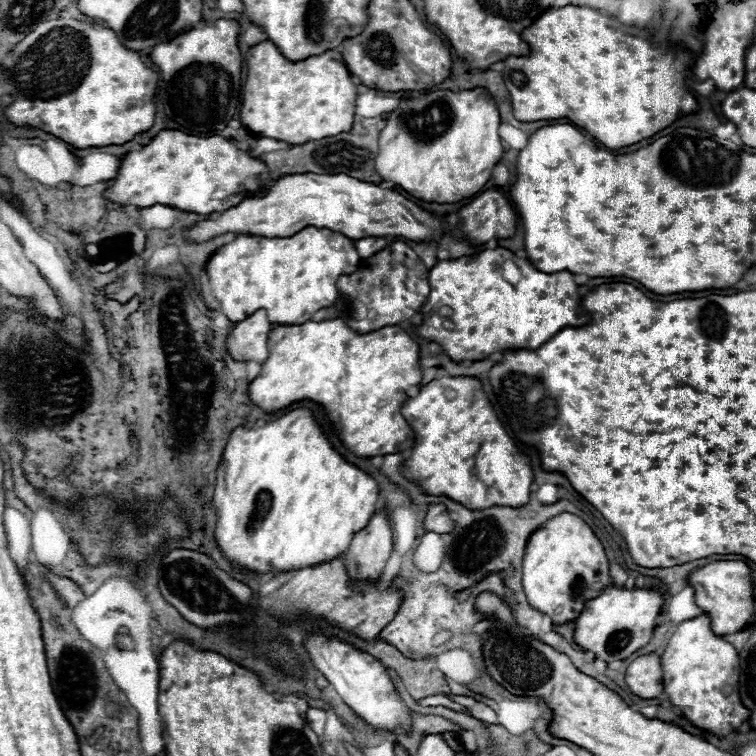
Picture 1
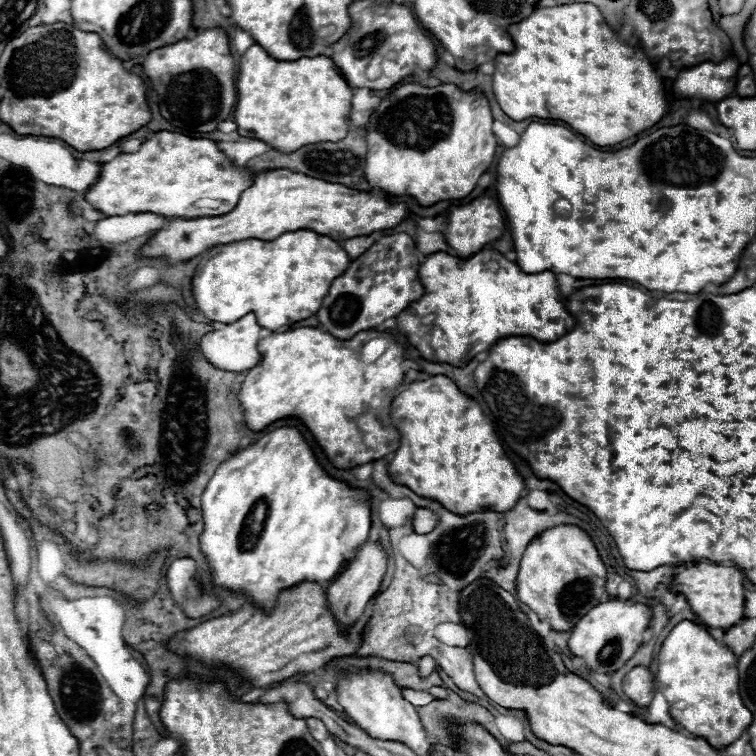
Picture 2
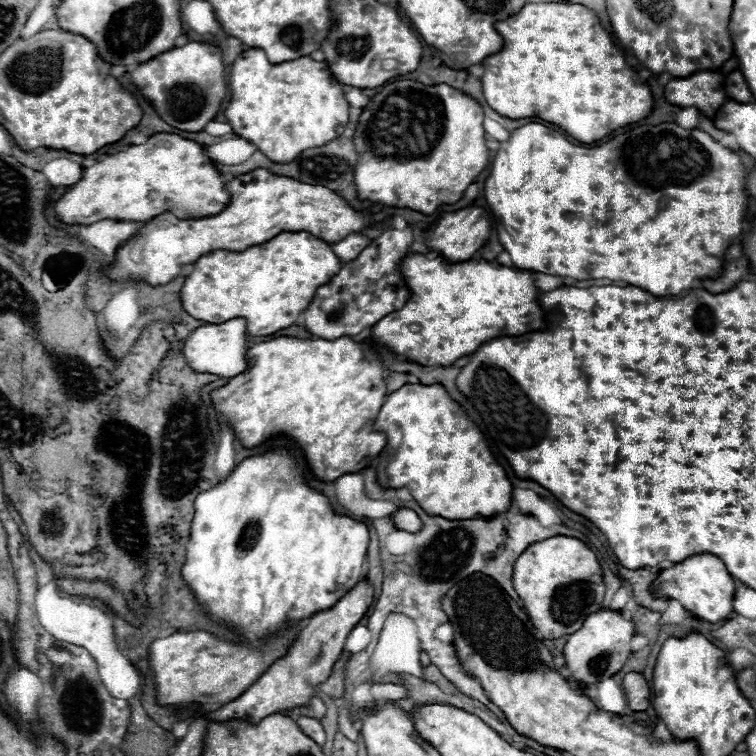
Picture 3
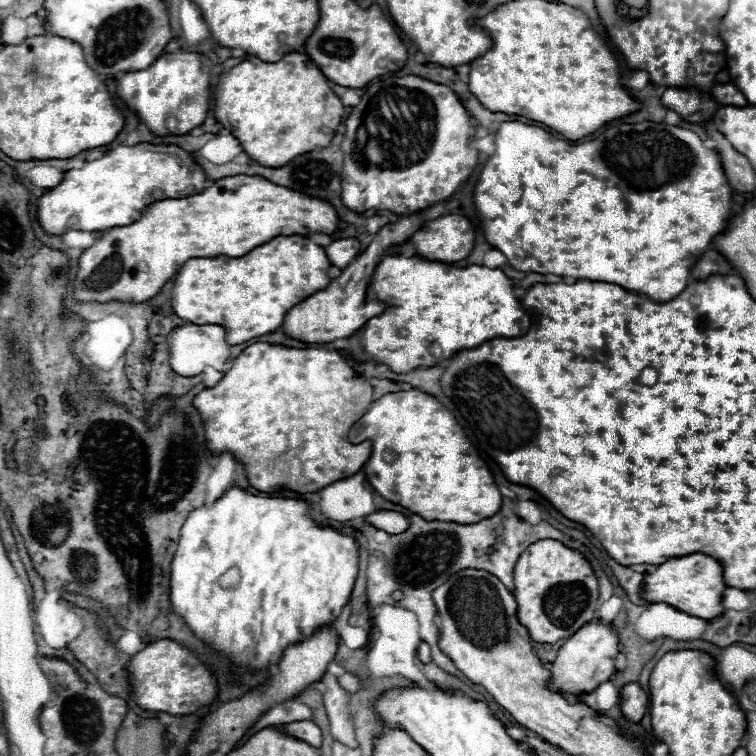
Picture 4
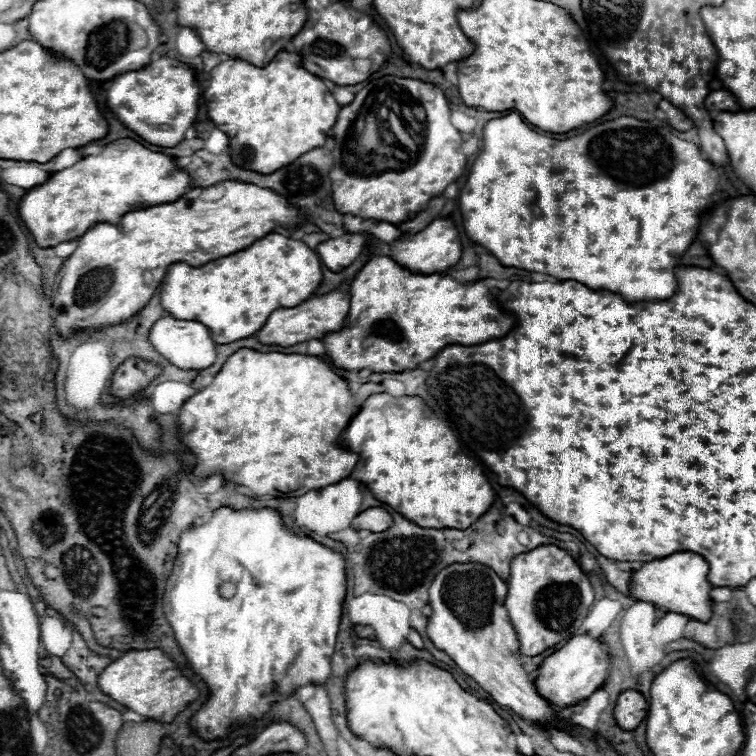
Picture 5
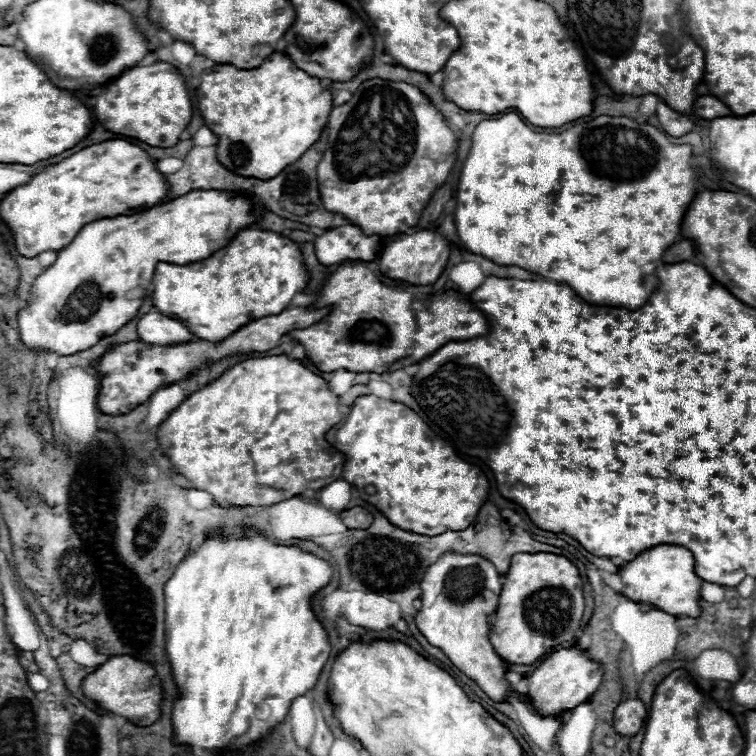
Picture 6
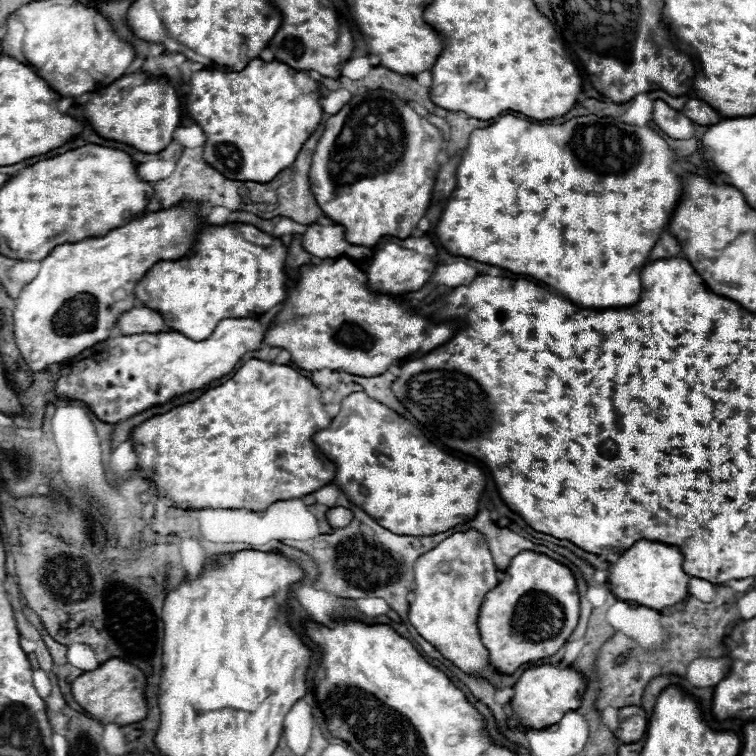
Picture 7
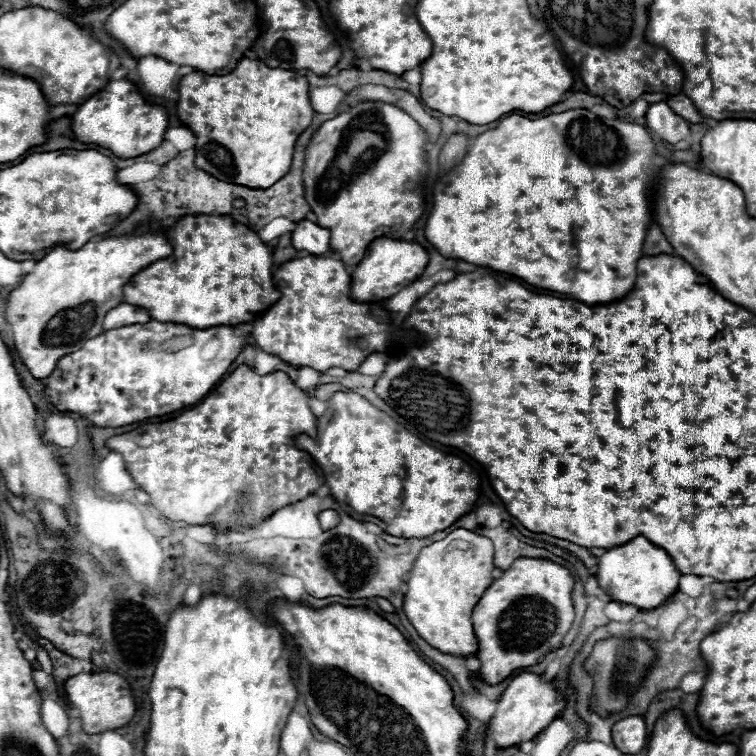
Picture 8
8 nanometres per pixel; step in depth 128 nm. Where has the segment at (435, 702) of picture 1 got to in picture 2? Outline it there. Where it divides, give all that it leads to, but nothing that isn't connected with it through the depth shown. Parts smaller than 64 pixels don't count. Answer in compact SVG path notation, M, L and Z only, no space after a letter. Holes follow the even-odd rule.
M400 688L400 692L402 692L402 696L404 696L410 704L414 704L414 706L424 706L424 704L428 704L428 702L434 700L434 696L430 696L428 692L416 692L416 690L412 690L412 688Z

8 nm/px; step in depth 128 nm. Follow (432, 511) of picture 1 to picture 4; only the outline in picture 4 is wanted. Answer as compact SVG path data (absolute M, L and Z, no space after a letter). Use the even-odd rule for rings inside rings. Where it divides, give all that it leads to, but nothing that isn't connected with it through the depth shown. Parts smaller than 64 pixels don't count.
M378 510L372 516L366 516L366 522L378 530L388 532L388 534L404 532L408 528L408 518L394 510Z

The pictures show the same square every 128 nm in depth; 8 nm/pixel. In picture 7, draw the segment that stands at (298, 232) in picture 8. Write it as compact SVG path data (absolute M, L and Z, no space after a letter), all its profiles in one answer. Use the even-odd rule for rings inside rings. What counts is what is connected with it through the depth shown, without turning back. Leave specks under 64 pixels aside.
M310 224L308 230L302 234L302 246L306 252L310 252L316 258L350 258L350 260L368 260L372 256L372 248L352 246L344 240L344 228L332 224L332 226L320 226Z

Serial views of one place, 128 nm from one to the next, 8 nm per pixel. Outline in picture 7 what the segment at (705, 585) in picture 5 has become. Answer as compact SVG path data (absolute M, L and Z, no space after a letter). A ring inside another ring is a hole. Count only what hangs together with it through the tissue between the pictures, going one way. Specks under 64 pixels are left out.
M638 540L616 562L608 566L608 588L618 600L636 600L638 604L648 604L648 608L662 610L664 606L676 606L688 598L690 576L682 570L684 556L676 546Z

